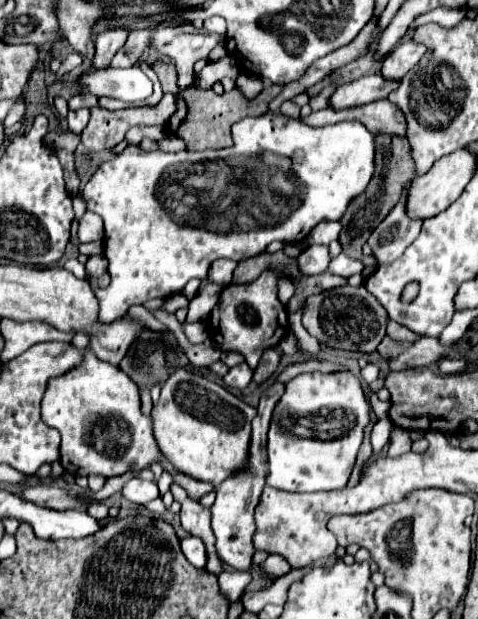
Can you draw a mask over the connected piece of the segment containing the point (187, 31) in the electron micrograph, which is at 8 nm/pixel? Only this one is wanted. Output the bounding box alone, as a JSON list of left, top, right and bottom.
[155,25,221,89]

